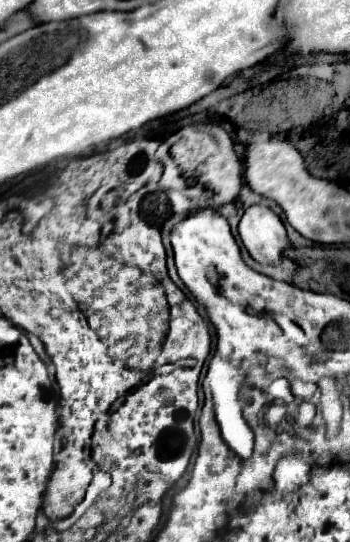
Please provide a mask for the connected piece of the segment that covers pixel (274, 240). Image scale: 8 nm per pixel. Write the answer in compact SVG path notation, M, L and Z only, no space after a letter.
M263 204L245 210L239 222L239 236L251 258L259 264L277 264L289 248L287 230L281 218Z

